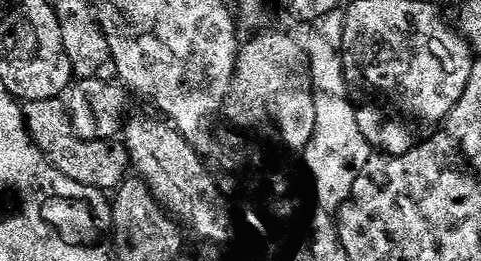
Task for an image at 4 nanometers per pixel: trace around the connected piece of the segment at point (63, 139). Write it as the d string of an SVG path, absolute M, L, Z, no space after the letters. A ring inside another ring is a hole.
M62 96L25 101L22 104L22 117L34 145L50 159L50 164L56 166L56 170L68 174L68 178L93 188L114 190L127 175L128 157L125 147L118 142L109 144L104 140L82 140L77 136L70 125L66 102Z

